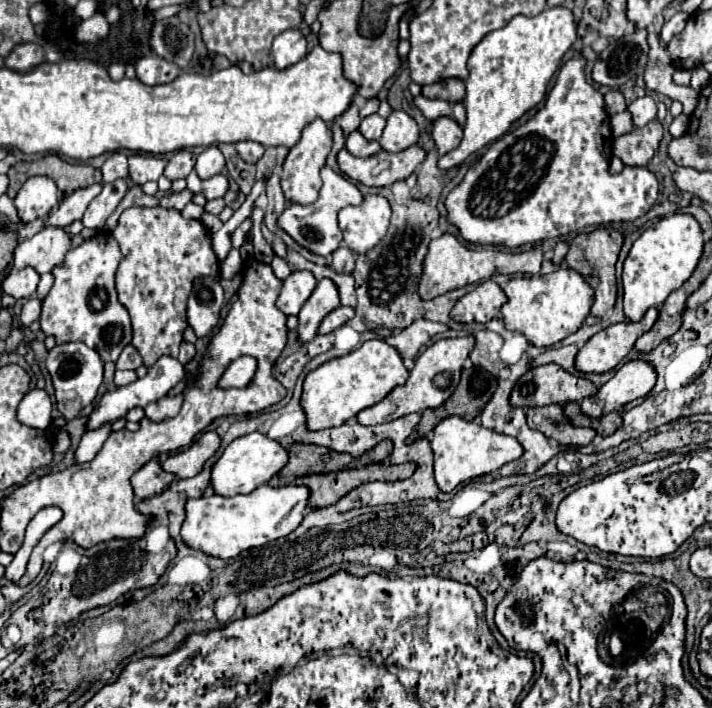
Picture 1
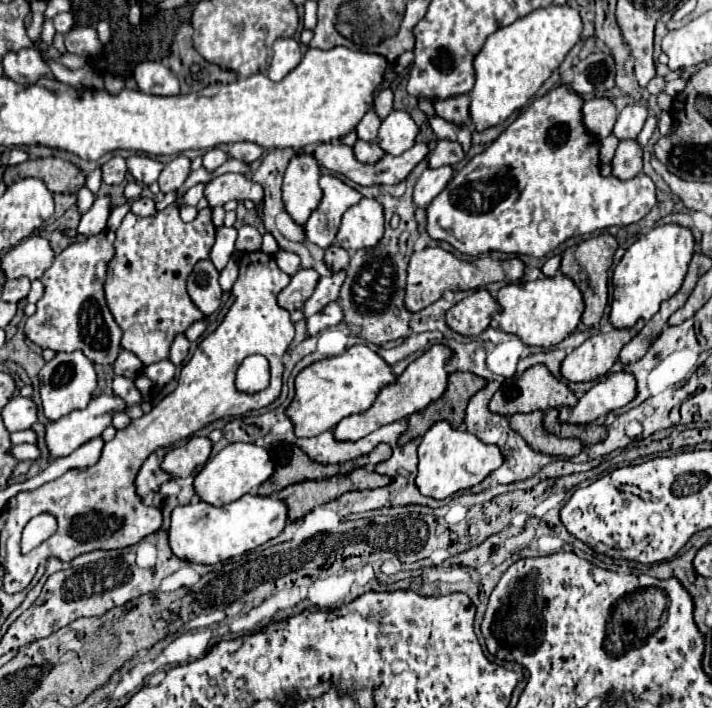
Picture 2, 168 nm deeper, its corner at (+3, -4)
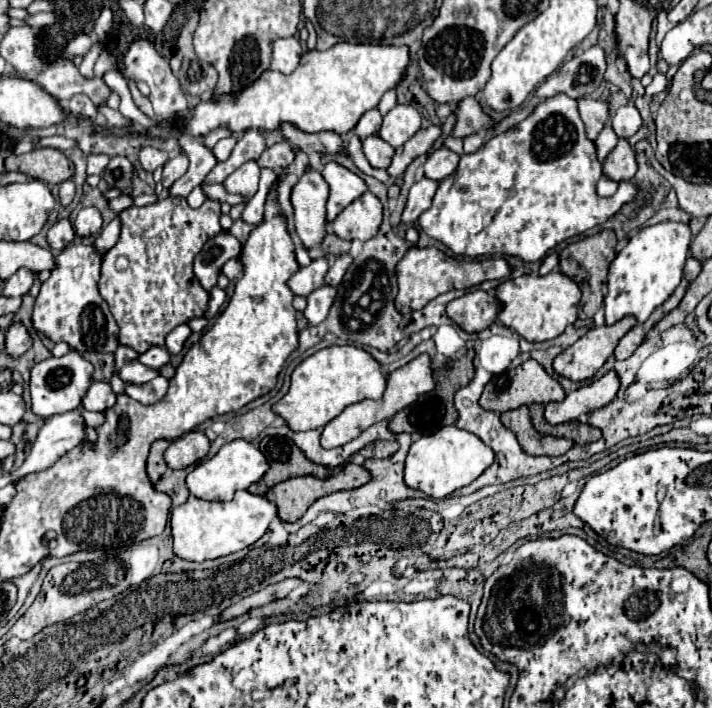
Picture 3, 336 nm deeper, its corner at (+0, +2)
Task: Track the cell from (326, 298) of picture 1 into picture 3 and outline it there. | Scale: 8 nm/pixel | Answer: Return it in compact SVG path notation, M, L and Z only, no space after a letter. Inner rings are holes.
M341 254L337 256L337 260L333 262L333 266L329 268L327 276L325 276L325 284L331 284L331 286L337 286L345 274L345 270L349 268L349 264L353 262L353 256L351 254Z

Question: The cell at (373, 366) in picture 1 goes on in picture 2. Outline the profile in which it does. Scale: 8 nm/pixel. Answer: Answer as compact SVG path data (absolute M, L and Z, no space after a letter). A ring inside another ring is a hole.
M356 344L340 356L314 362L296 376L296 396L286 416L294 422L296 436L316 436L336 428L338 422L350 414L366 412L374 404L378 392L394 380L396 374L378 352L364 344Z

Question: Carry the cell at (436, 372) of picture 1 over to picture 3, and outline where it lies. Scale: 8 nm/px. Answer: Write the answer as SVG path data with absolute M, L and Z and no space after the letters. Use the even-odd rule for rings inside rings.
M421 354L415 360L411 360L409 364L397 368L395 372L391 372L387 376L387 386L385 386L385 392L383 392L383 396L379 400L363 400L363 402L357 402L357 404L345 408L337 418L333 418L323 428L323 432L321 432L321 446L323 448L337 448L337 446L343 446L343 444L355 440L363 430L367 430L375 422L393 418L399 410L403 410L405 406L413 404L417 400L417 396L421 396L425 392L431 392L433 386L435 386L435 382L433 382L433 374L431 374L429 356L427 354Z

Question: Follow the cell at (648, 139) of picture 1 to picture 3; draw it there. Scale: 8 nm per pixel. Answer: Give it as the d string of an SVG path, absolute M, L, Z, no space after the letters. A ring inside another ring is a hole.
M619 140L619 144L609 152L609 156L601 164L603 176L615 182L631 180L637 172L637 162L635 162L635 150L627 144L627 140Z

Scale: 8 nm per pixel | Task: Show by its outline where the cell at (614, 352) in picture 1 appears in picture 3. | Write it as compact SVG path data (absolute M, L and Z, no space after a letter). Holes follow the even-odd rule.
M625 316L613 326L591 328L585 336L581 336L573 346L565 348L553 360L553 370L559 376L569 380L583 382L593 378L597 370L605 364L605 360L613 354L617 342L637 324L633 316Z

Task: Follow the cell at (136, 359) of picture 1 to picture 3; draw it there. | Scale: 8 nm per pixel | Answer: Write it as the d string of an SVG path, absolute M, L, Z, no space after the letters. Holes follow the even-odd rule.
M119 346L119 348L115 350L115 366L117 366L117 370L123 368L123 364L135 360L137 356L139 356L139 354L137 354L133 348L129 348L129 346Z

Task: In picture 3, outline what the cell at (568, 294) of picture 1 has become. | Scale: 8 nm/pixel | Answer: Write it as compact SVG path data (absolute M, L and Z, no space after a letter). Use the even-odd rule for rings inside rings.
M553 270L547 276L525 274L519 278L509 278L497 286L497 300L503 306L503 312L499 312L499 320L507 328L523 336L527 342L551 340L559 336L567 324L573 324L577 320L579 298L579 286L559 270Z

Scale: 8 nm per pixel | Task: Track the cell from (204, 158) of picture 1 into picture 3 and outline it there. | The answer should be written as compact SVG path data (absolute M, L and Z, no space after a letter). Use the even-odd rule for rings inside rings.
M229 136L229 138L223 138L223 140L219 140L219 142L217 142L215 146L213 146L213 154L215 154L215 158L217 158L219 162L227 160L235 144L237 144L237 140L235 140L233 136Z

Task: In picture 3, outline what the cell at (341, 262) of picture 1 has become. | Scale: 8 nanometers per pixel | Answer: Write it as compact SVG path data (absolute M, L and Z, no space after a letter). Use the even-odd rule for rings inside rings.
M329 232L323 242L321 242L321 248L325 254L335 254L335 256L341 256L345 252L349 252L351 248L351 242L349 240L341 240L339 236L335 236L333 232Z

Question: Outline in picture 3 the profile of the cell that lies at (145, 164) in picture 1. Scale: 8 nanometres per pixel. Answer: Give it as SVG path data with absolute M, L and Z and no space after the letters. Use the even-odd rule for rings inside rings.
M145 146L139 152L139 162L141 162L143 170L153 172L155 168L159 168L159 166L163 166L167 162L167 152L159 150L159 148L153 148L153 146Z

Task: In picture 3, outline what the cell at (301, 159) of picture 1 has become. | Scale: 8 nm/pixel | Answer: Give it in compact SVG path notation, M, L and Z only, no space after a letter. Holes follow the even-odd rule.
M309 168L293 188L291 202L295 208L295 234L307 250L319 246L323 236L327 234L327 194L327 182L313 168Z

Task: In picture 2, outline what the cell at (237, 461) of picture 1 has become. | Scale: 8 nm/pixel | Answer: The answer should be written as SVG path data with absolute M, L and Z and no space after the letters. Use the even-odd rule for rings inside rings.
M236 442L236 444L228 444L224 450L220 450L214 458L206 462L206 466L200 470L200 474L194 480L194 490L202 502L208 502L212 506L222 506L248 494L252 488L258 488L262 482L266 482L272 476L272 472L274 466L266 448L258 444Z

